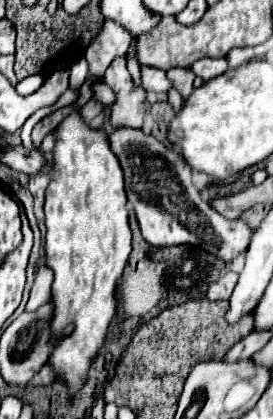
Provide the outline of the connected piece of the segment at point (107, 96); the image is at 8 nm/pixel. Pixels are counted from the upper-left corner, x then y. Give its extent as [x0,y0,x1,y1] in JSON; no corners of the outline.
[92,82,114,106]

